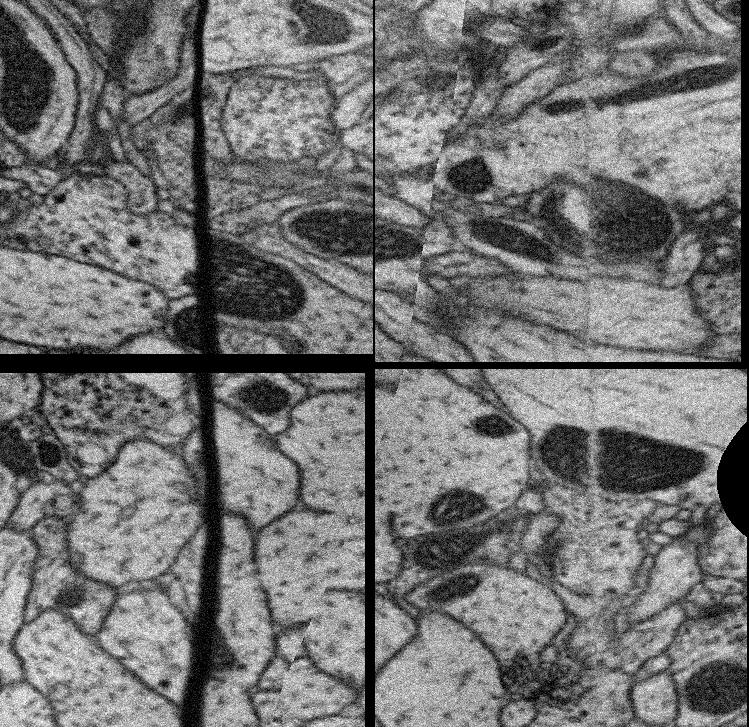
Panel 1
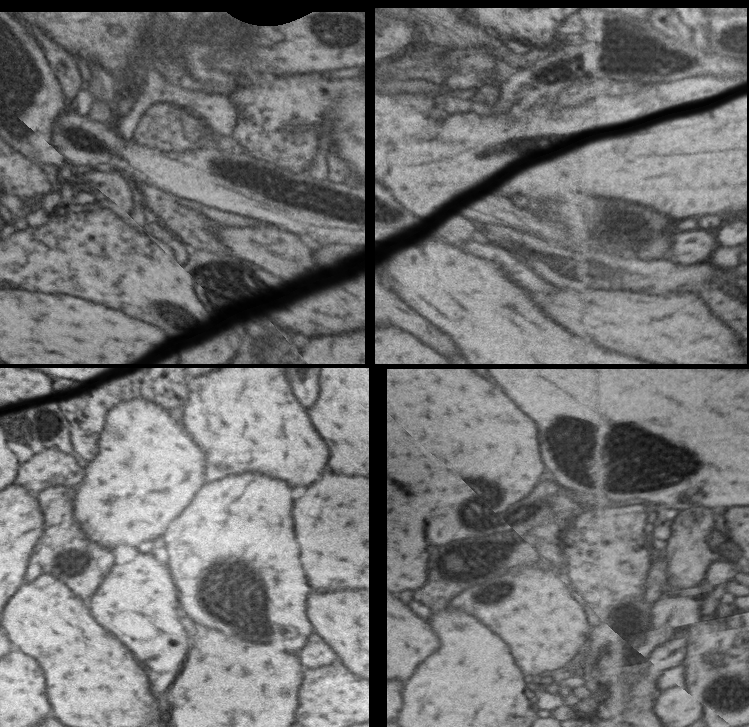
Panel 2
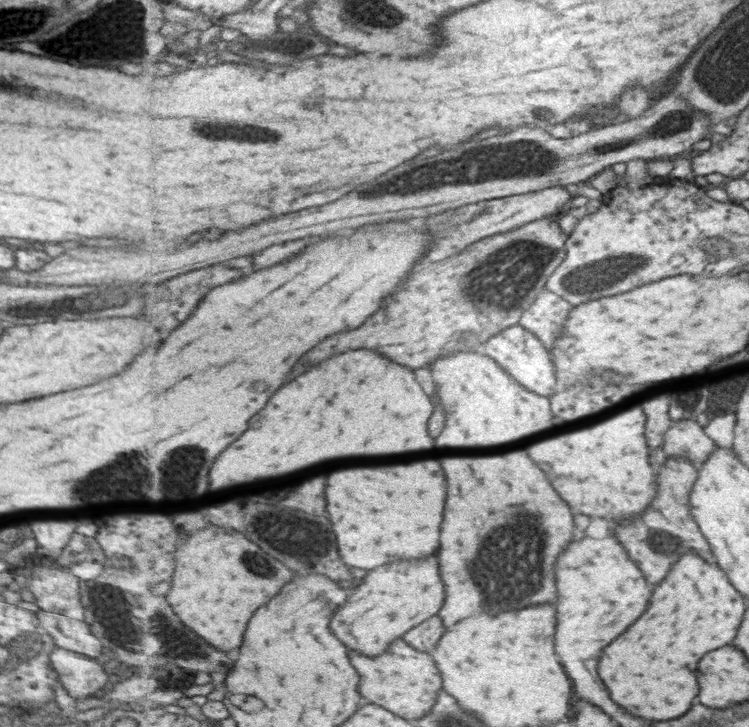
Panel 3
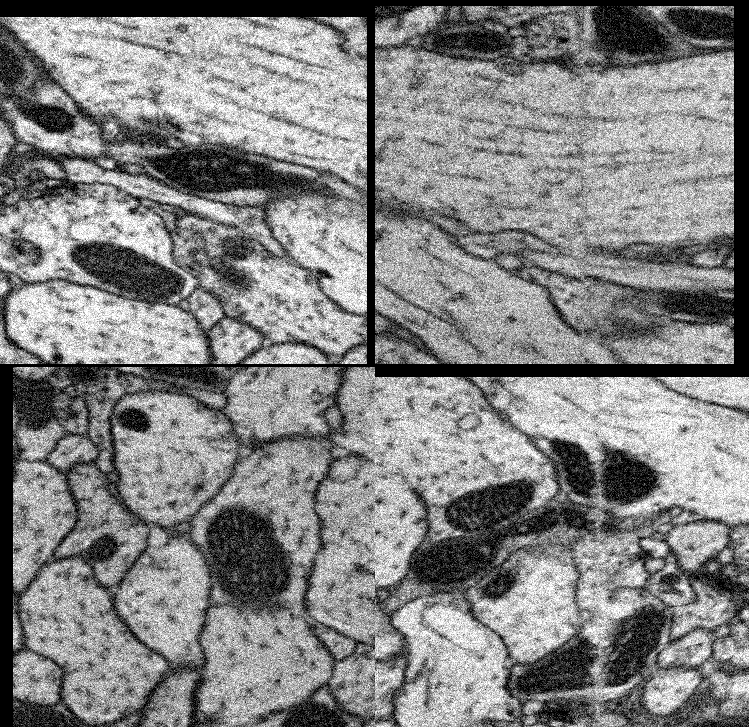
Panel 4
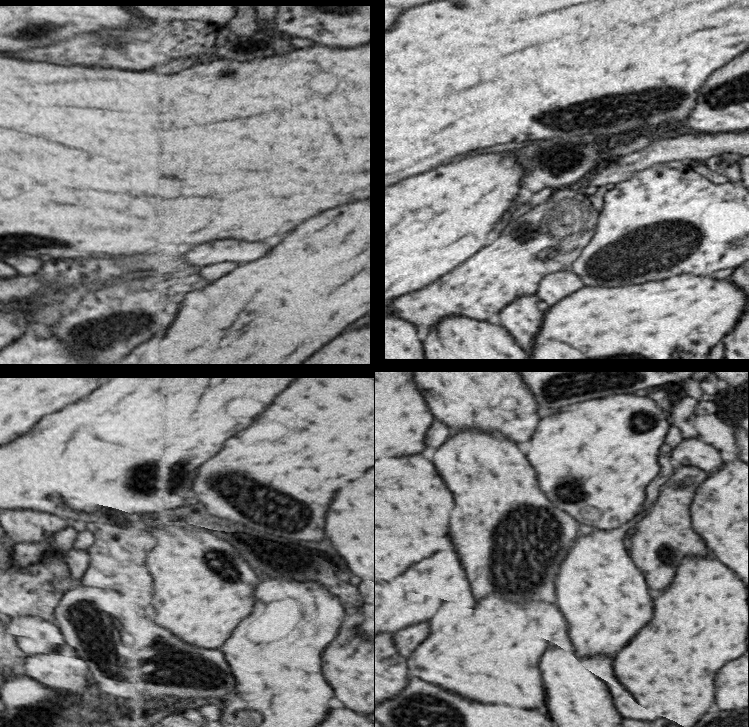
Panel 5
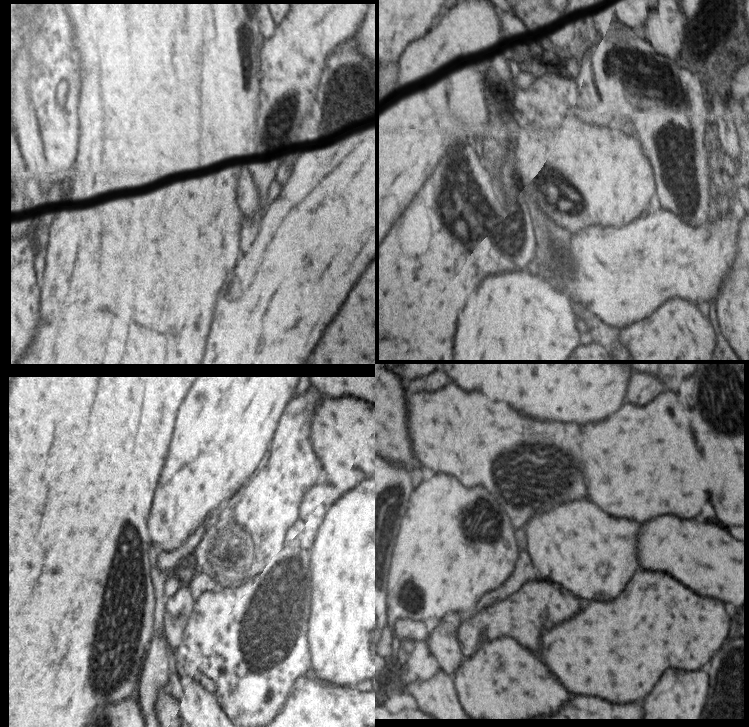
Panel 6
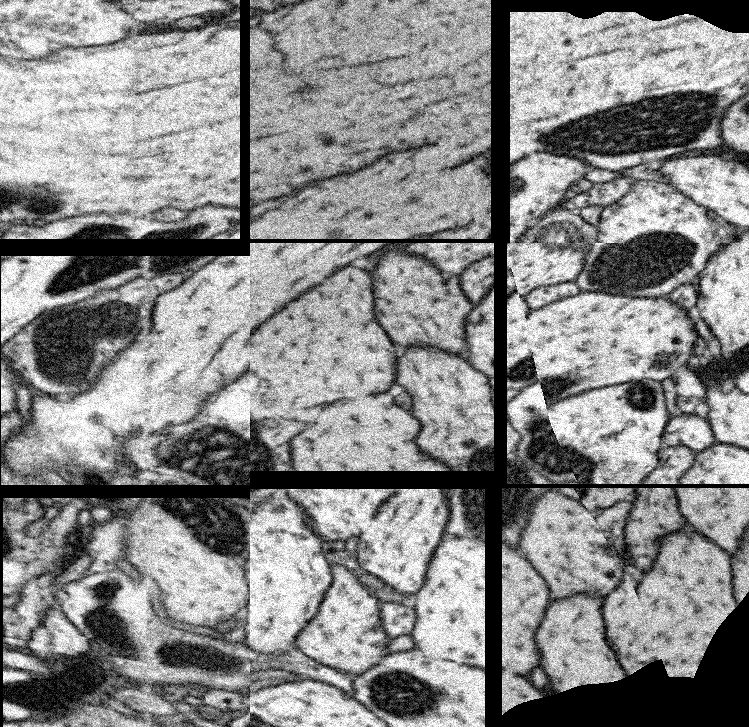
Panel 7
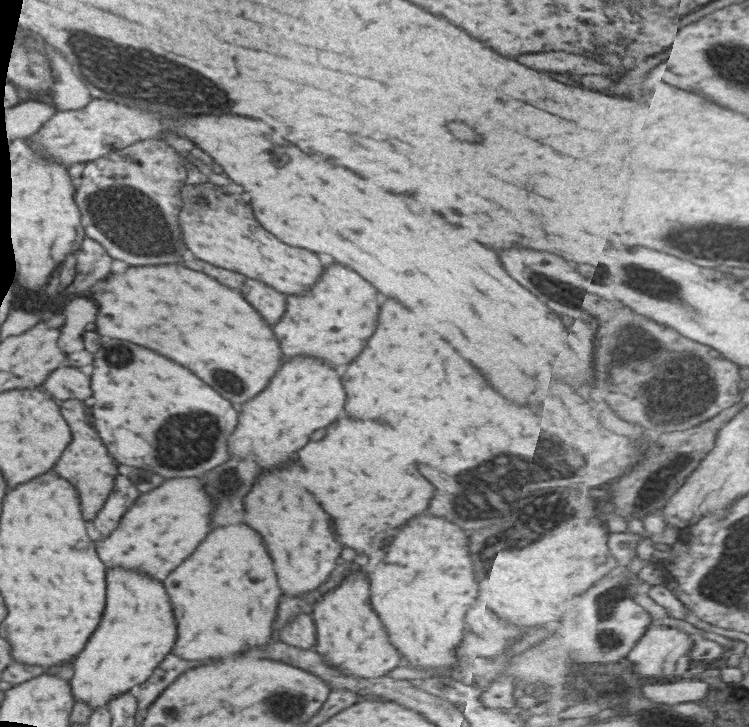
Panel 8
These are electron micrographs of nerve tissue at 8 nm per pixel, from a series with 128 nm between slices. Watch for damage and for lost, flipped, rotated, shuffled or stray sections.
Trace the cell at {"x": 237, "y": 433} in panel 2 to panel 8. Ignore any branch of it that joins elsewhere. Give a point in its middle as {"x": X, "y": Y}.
{"x": 331, "y": 322}

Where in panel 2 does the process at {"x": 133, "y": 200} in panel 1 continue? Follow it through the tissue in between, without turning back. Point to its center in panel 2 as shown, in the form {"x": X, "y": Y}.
{"x": 115, "y": 189}

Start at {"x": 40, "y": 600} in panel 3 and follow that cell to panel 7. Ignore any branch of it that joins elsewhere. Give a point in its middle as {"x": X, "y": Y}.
{"x": 9, "y": 546}

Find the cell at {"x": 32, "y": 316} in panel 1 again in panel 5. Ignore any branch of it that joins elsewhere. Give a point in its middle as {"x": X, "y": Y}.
{"x": 599, "y": 337}

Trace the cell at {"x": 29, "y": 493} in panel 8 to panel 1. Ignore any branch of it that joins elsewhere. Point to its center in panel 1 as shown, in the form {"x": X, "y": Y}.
{"x": 108, "y": 717}

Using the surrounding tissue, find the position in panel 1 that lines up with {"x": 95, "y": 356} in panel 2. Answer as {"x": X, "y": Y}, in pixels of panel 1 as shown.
{"x": 101, "y": 321}

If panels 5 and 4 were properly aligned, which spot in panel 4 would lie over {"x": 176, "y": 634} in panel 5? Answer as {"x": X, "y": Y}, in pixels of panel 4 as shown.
{"x": 558, "y": 639}

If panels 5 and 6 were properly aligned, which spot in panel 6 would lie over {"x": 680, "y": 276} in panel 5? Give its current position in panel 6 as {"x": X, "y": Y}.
{"x": 303, "y": 645}

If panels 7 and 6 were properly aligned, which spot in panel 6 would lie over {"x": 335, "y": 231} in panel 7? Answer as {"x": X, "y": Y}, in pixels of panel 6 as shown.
{"x": 259, "y": 345}

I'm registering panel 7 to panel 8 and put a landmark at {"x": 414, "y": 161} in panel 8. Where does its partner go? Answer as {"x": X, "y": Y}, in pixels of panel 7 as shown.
{"x": 346, "y": 126}

